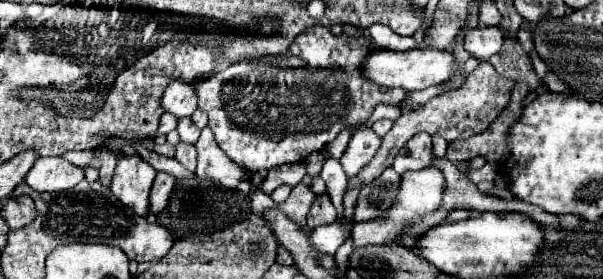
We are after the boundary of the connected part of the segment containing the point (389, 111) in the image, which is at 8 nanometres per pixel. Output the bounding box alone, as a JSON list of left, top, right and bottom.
[360,106,400,130]

